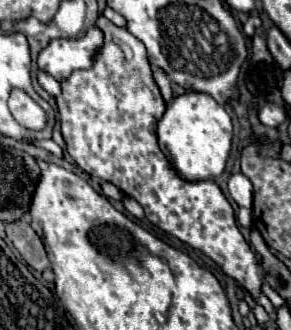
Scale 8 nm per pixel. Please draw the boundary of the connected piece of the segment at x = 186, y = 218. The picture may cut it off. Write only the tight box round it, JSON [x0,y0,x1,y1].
[56,16,274,313]

